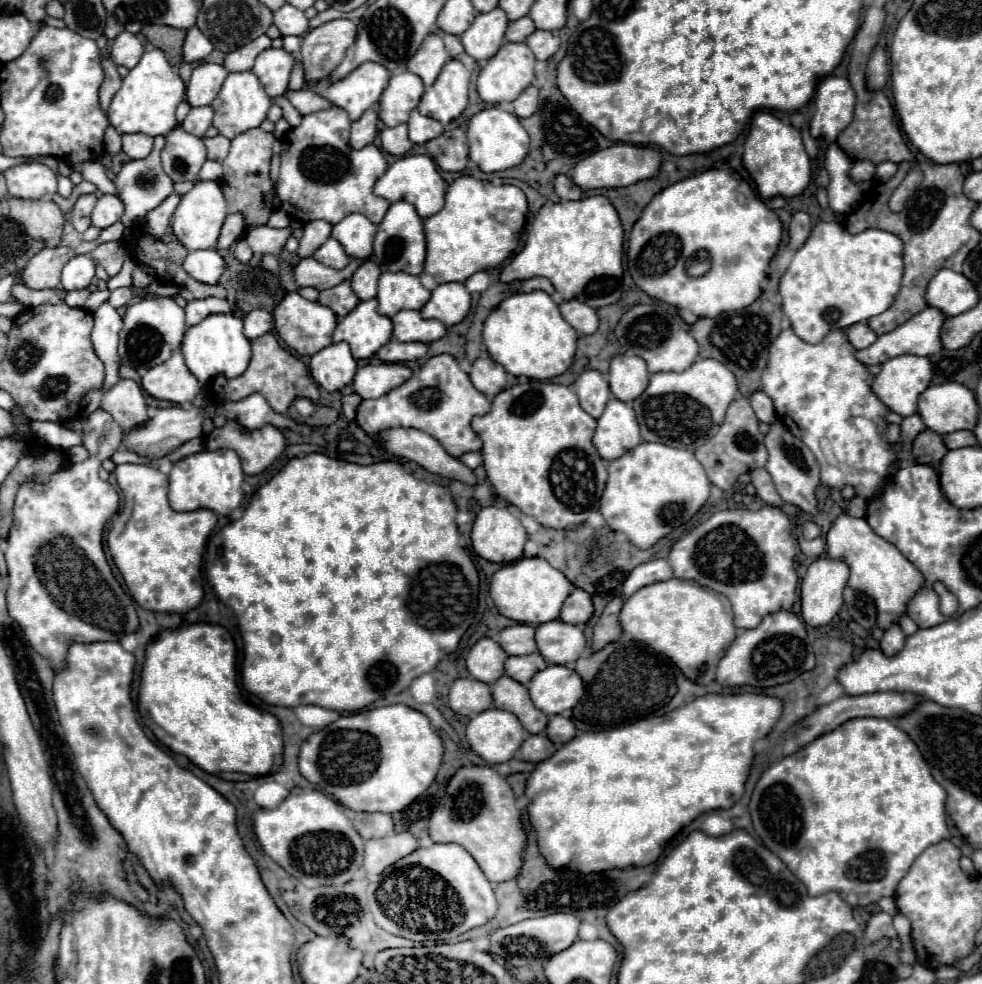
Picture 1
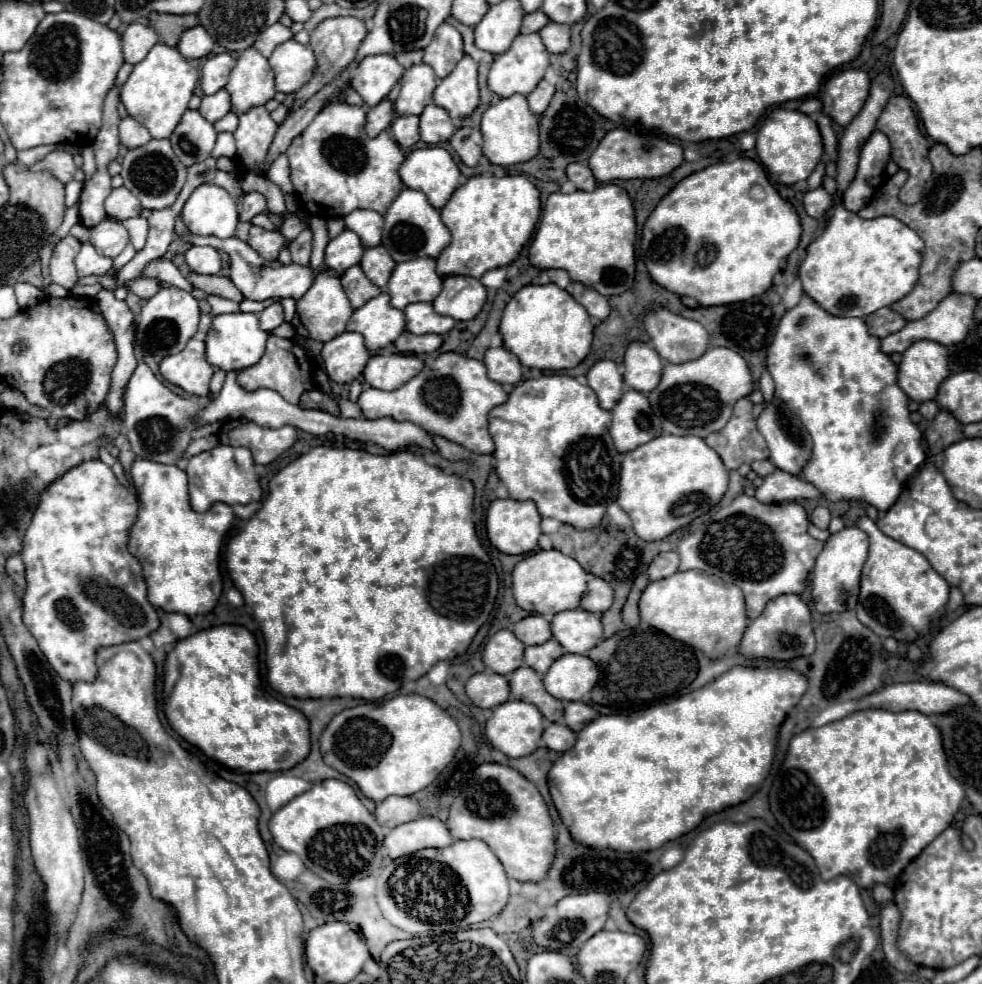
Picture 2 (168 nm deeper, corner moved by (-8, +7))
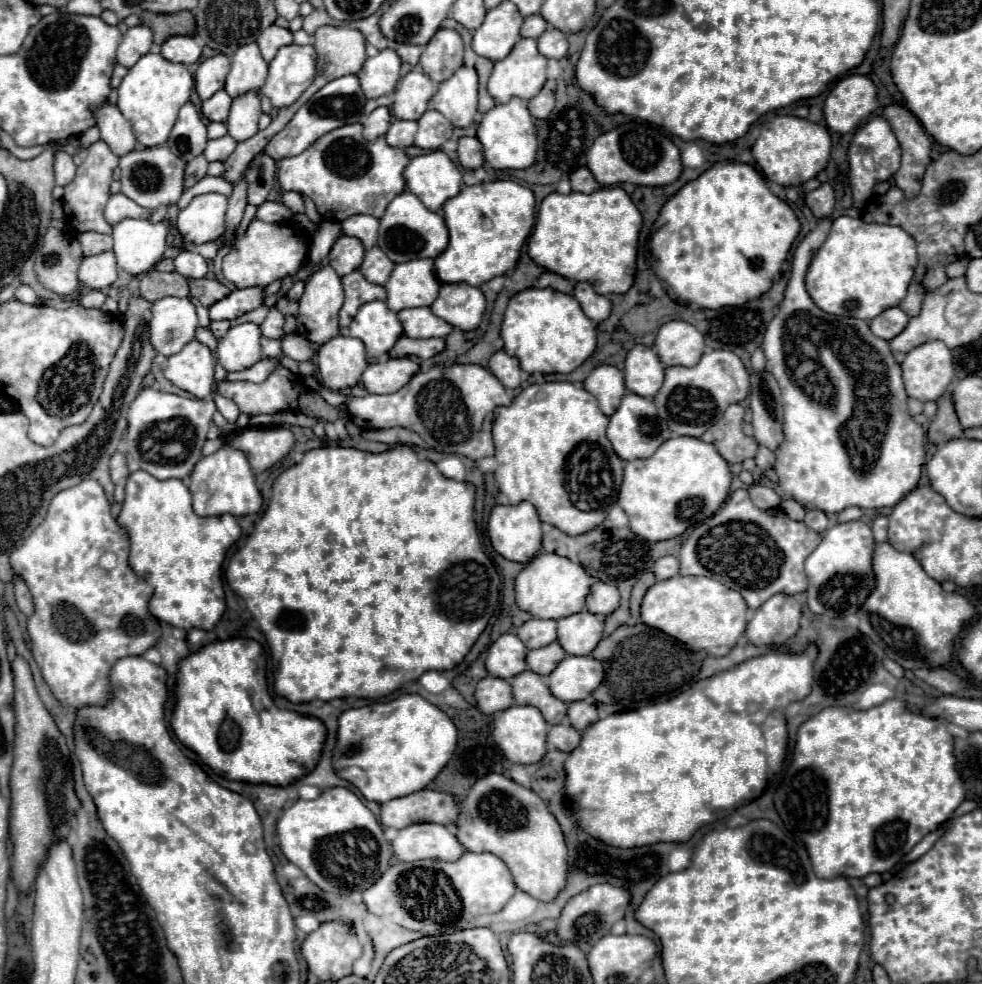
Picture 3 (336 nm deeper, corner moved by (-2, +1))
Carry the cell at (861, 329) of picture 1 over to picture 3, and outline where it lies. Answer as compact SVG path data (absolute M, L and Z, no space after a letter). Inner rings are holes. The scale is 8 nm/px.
M889 308L883 314L879 314L873 320L869 320L869 326L871 326L871 332L877 338L891 340L891 338L895 338L907 326L907 322L909 322L909 318L907 318L907 314L903 310Z

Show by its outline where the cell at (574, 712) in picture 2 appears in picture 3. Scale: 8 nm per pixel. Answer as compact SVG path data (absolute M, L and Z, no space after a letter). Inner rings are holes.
M585 700L571 702L567 708L567 718L569 718L569 724L575 726L575 730L579 730L579 732L583 732L587 726L591 726L593 722L599 720L595 704L589 704Z

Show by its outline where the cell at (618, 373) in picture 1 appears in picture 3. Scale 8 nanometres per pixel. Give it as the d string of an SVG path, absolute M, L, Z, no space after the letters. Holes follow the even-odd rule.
M633 346L625 358L625 386L633 394L651 398L663 384L665 366L647 346Z

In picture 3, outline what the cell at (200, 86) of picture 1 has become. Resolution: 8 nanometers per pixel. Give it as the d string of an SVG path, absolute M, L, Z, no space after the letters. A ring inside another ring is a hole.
M217 54L199 64L199 68L195 72L195 90L201 100L211 98L217 90L223 88L229 66L231 66L231 62L225 54Z

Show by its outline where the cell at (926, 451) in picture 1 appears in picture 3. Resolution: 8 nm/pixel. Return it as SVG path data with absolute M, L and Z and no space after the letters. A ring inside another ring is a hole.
M945 394L937 400L937 414L927 430L927 438L931 444L939 446L943 442L949 442L951 438L961 438L963 436L963 428L957 420L957 414L955 414L955 408L953 408L953 402L951 402L951 396Z

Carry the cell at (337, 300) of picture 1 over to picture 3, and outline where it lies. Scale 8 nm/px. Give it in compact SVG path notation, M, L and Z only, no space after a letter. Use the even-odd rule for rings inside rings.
M353 270L351 274L343 276L341 282L343 282L343 290L345 290L345 302L339 312L339 324L343 328L347 328L351 324L353 316L357 314L357 310L363 304L373 302L373 300L385 300L385 288L367 282L359 270Z

